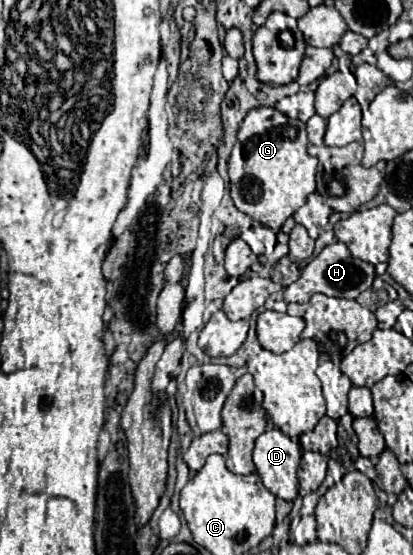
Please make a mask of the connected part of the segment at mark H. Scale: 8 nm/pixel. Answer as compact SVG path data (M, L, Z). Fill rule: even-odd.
M332 242L304 266L304 270L296 282L292 282L288 288L284 288L284 300L286 302L308 302L312 298L312 294L316 294L316 292L326 294L326 296L336 296L336 298L358 298L360 292L370 288L374 278L376 278L376 272L374 272L372 264L352 258L346 244Z

